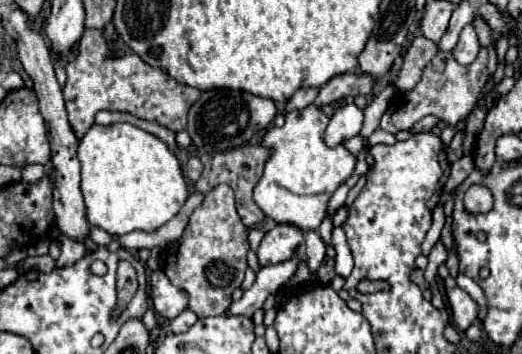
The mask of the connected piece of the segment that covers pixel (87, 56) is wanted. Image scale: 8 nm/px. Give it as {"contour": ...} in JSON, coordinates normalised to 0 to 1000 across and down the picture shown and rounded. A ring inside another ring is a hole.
{"contour":[[[188,82],[161,88],[146,172],[126,184],[126,218],[123,285],[134,353],[146,370],[149,393],[157,393],[161,376],[180,353],[180,325],[192,308],[245,314],[268,336],[291,336],[330,364],[333,376],[349,370],[356,359],[356,325],[368,302],[368,285],[383,274],[383,251],[333,229],[330,218],[322,218],[318,195],[295,195],[261,150],[245,144],[238,161],[215,167],[207,150],[207,121],[195,110],[195,93]]]}

